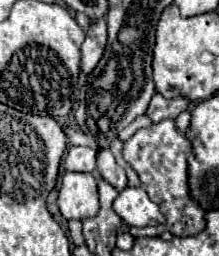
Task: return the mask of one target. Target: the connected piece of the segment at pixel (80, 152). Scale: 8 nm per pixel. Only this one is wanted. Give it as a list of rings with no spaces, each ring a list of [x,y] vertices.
[[[69,146],[65,160],[63,160],[65,170],[69,172],[87,172],[87,170],[95,170],[95,150],[93,148],[85,148],[85,146]]]

